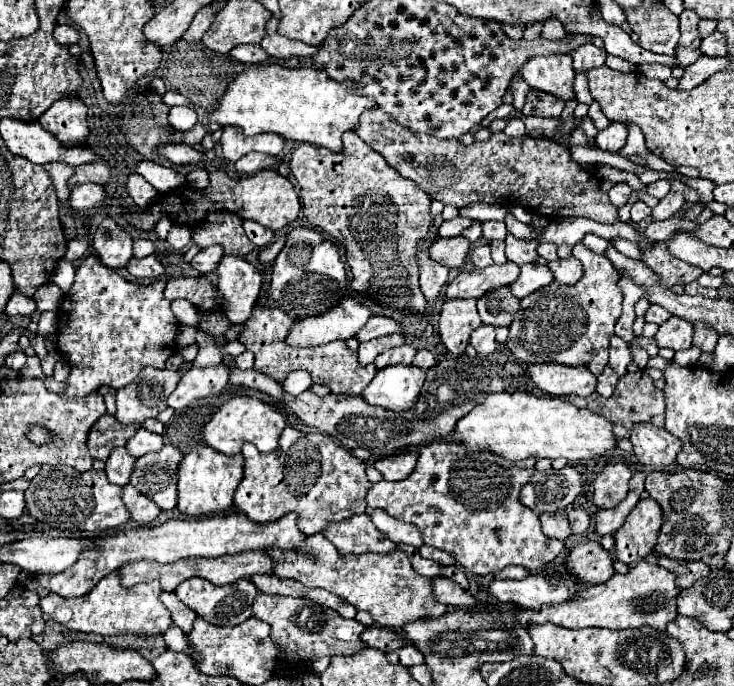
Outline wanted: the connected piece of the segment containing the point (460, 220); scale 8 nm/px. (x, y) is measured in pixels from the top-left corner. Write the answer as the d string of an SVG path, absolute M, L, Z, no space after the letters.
M457 215L457 217L441 223L441 227L439 227L439 237L457 237L457 235L461 235L469 225L471 225L471 219L469 219L469 217Z

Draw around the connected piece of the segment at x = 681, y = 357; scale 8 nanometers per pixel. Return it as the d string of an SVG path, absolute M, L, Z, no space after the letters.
M691 347L691 349L685 349L685 351L675 353L673 361L675 361L677 365L689 367L689 365L695 365L695 361L699 361L699 355L701 355L701 351L699 351L697 347Z

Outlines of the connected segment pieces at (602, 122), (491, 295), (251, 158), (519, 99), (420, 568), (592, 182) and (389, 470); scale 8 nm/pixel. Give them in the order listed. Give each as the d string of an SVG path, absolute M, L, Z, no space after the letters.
M595 100L590 105L587 116L593 121L598 131L602 131L611 123L602 113L599 103L597 103Z
M501 287L501 289L493 289L485 293L477 301L477 307L479 307L479 315L485 325L509 327L509 323L513 321L513 315L519 309L519 299L511 295L509 287Z
M251 153L251 155L245 155L245 159L239 159L237 163L235 163L235 167L237 167L237 171L239 173L245 173L245 175L249 175L249 173L257 173L257 171L261 171L261 169L269 169L269 167L277 167L281 161L279 161L279 157L267 157L267 155L263 155L263 153Z
M523 81L513 83L511 87L513 87L513 95L515 95L513 107L515 107L515 111L521 111L521 109L523 109L523 105L525 105L525 97L527 97L527 93L531 91L531 87L529 87L529 85L525 85Z
M397 543L397 549L403 549L403 551L409 555L411 565L413 565L413 569L415 569L419 575L425 575L425 577L435 577L435 575L441 571L441 569L439 569L441 565L437 565L437 563L433 563L433 561L423 559L415 547L405 545L405 543Z
M379 107L365 111L355 133L379 151L385 161L405 179L415 181L431 199L443 205L465 207L469 203L521 203L549 219L587 217L597 223L615 223L615 207L601 191L601 179L583 171L569 155L569 149L545 139L523 135L519 139L495 133L487 143L461 145L457 139L441 141L425 133L413 133L391 121Z
M399 453L399 455L379 458L374 463L374 467L377 471L381 471L381 475L387 481L401 481L411 475L411 471L415 469L415 461L417 461L417 453Z

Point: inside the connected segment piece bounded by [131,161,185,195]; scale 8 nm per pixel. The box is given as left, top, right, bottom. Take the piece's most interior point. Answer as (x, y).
(163, 179)

